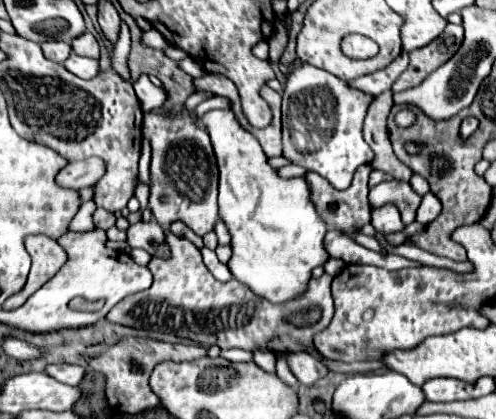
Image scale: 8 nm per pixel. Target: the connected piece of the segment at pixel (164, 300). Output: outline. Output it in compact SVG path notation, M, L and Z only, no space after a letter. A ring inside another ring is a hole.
M169 234L165 239L169 244L171 251L171 260L151 260L149 270L153 272L153 284L149 290L133 294L131 298L123 298L123 302L119 302L117 306L113 306L107 314L107 320L113 324L121 324L121 326L131 326L131 328L141 328L141 330L157 330L157 332L173 332L175 336L181 338L189 338L195 342L207 342L211 344L219 344L223 350L225 348L241 348L247 352L255 352L255 350L271 350L271 352L311 352L315 350L313 346L313 336L321 330L325 330L333 318L333 298L331 298L331 280L333 276L323 274L321 278L311 278L311 284L307 286L307 290L303 294L299 294L299 298L293 298L291 302L283 302L283 306L279 304L271 304L265 298L259 298L257 294L253 294L245 284L241 282L217 282L213 278L213 274L207 270L207 266L203 264L203 256L199 252L199 248L195 244L191 244L187 238L183 236L175 236ZM319 304L323 308L323 316L315 326L307 326L307 328L295 328L291 324L285 324L283 318L291 312L297 312L301 308Z

